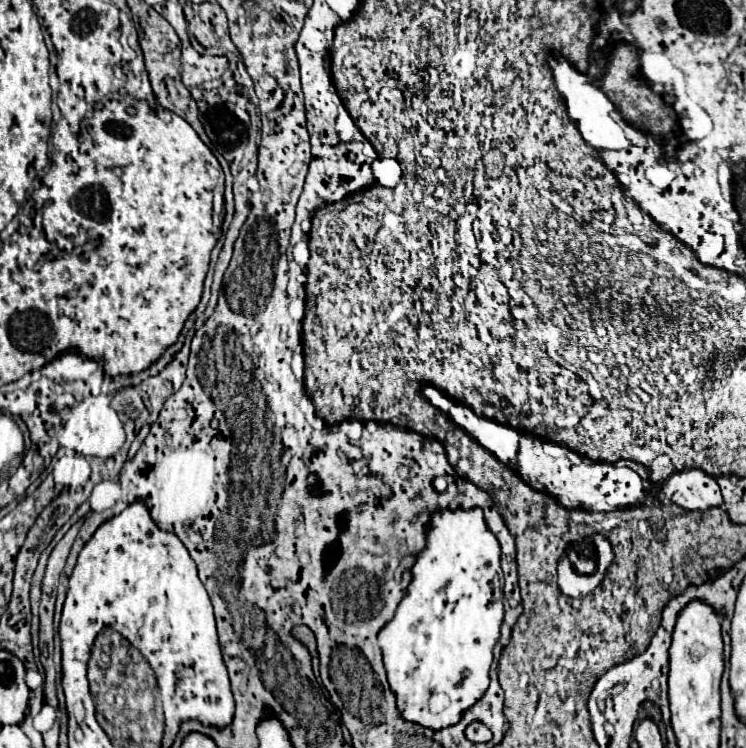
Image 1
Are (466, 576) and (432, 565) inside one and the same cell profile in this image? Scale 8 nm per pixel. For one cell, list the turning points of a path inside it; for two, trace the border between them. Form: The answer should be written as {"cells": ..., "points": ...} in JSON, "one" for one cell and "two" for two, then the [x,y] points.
{"cells":"one","points":[[449,571]]}

